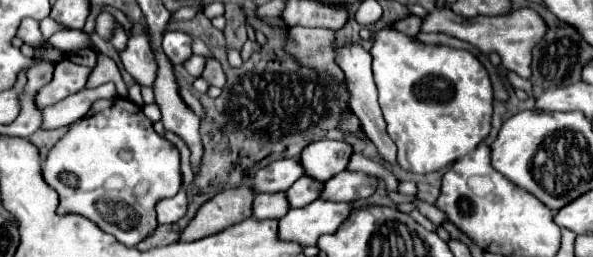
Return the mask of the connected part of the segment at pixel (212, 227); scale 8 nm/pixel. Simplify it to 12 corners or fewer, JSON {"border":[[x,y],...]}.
{"border":[[221,191],[197,211],[181,241],[197,241],[249,219],[255,191]]}

